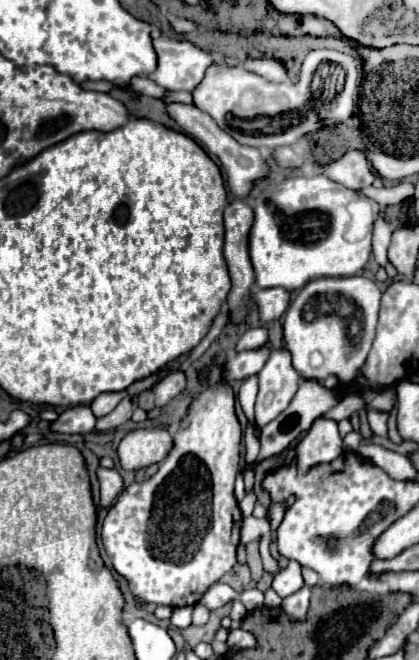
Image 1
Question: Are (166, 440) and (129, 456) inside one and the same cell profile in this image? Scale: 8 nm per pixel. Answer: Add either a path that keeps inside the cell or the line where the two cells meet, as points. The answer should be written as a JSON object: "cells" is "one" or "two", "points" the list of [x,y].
{"cells":"one","points":[[144,440]]}

